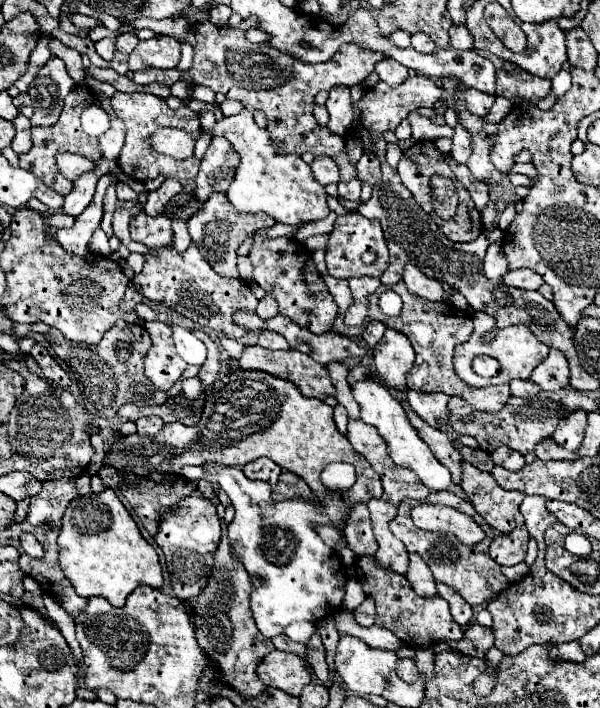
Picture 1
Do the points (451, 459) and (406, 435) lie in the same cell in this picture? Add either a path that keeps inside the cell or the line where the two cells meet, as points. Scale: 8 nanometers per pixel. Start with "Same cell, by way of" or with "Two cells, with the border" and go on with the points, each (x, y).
Two cells, with the border (402, 402), (409, 422), (419, 431), (419, 436), (430, 448), (430, 451), (433, 452), (435, 458), (445, 468), (449, 469), (452, 482)

